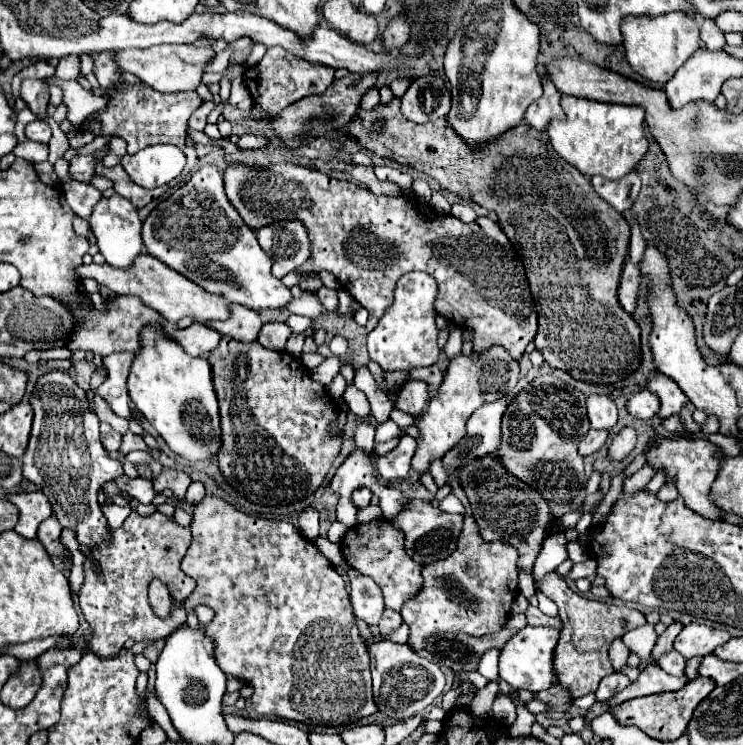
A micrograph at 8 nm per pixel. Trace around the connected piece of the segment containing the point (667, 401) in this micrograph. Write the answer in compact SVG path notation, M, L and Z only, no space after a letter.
M656 373L652 375L646 385L644 385L648 391L656 393L660 397L660 409L658 409L658 417L664 419L676 411L680 411L686 403L686 395L682 393L682 389L676 385L676 381L670 381L668 377L664 377L662 373Z

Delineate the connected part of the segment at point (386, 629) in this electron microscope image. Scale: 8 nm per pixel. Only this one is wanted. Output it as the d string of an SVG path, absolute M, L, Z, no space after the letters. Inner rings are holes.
M386 609L384 615L382 615L382 619L380 619L380 623L378 623L378 627L380 627L380 633L382 633L382 635L388 635L388 633L394 631L396 627L400 627L400 623L402 623L400 613Z

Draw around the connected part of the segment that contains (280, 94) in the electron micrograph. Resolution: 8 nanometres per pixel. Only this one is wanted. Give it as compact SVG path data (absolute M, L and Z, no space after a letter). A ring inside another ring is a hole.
M276 47L268 49L264 59L244 73L244 79L254 103L260 105L270 115L278 115L284 107L296 103L302 97L324 93L328 85L334 81L334 69L322 63L318 65L310 61L298 61L296 57L290 57L290 53L282 53L282 49Z

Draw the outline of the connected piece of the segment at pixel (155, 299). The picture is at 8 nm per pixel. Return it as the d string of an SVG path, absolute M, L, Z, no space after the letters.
M140 253L134 263L128 269L116 269L108 263L102 265L82 265L78 269L74 269L76 275L80 279L94 279L100 285L106 285L108 289L112 289L118 295L136 295L140 297L146 305L154 307L158 313L162 313L162 317L170 323L176 323L182 317L194 317L198 323L204 323L208 319L226 319L230 317L228 313L228 301L224 297L206 293L202 287L198 287L196 283L190 283L184 275L176 273L174 269L170 269L168 265L164 265L162 261L158 261L156 257L152 257L150 253Z

